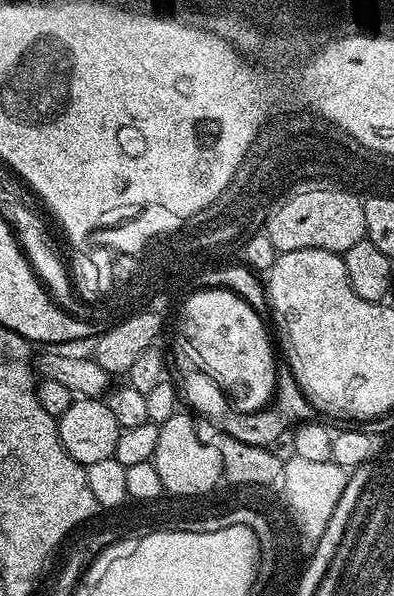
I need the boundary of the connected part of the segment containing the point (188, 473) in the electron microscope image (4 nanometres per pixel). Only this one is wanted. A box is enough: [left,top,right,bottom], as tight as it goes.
[154,413,223,497]

